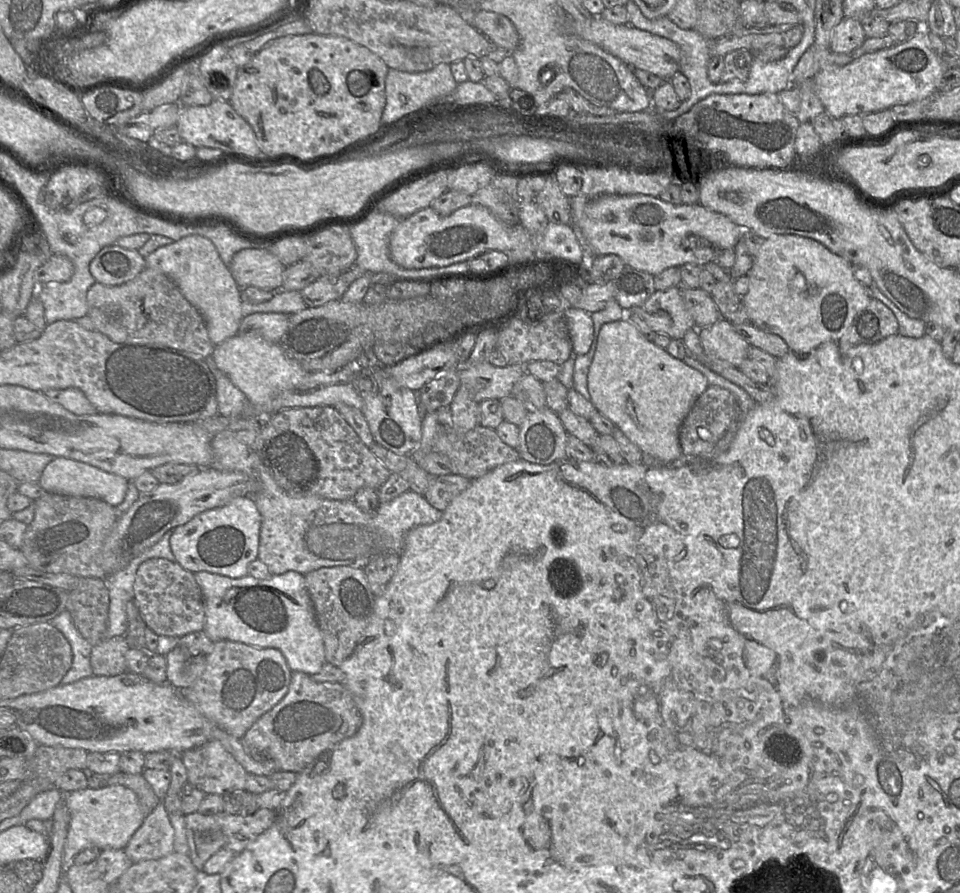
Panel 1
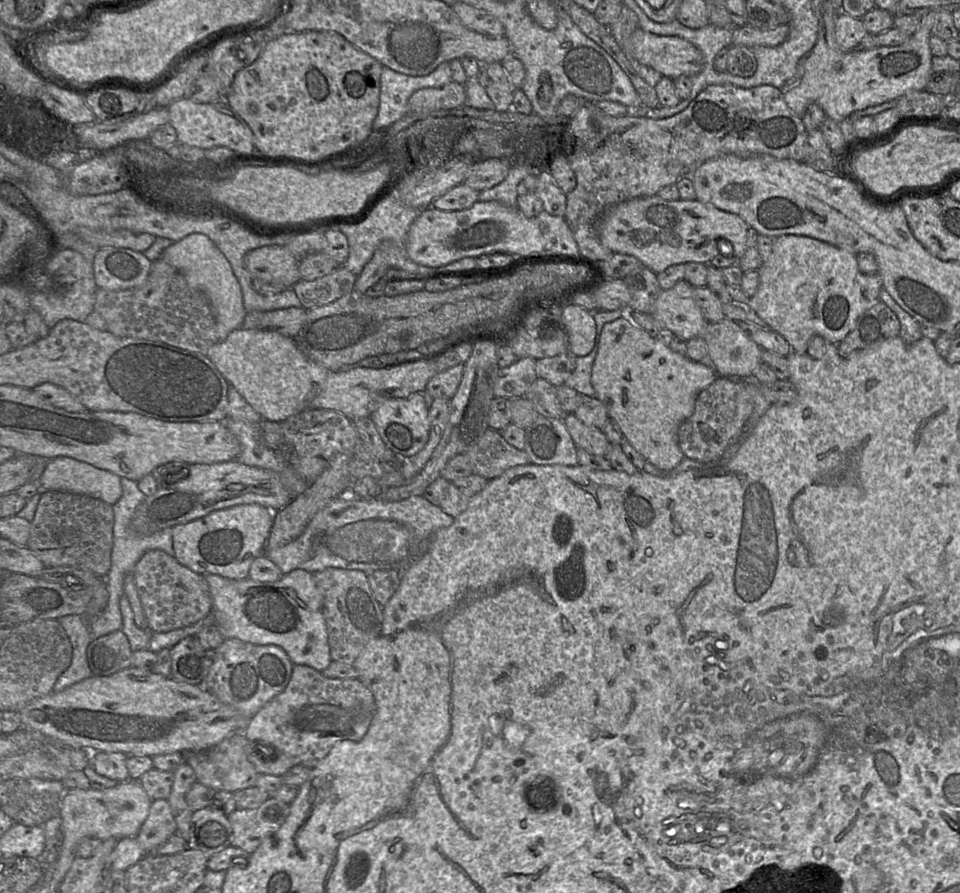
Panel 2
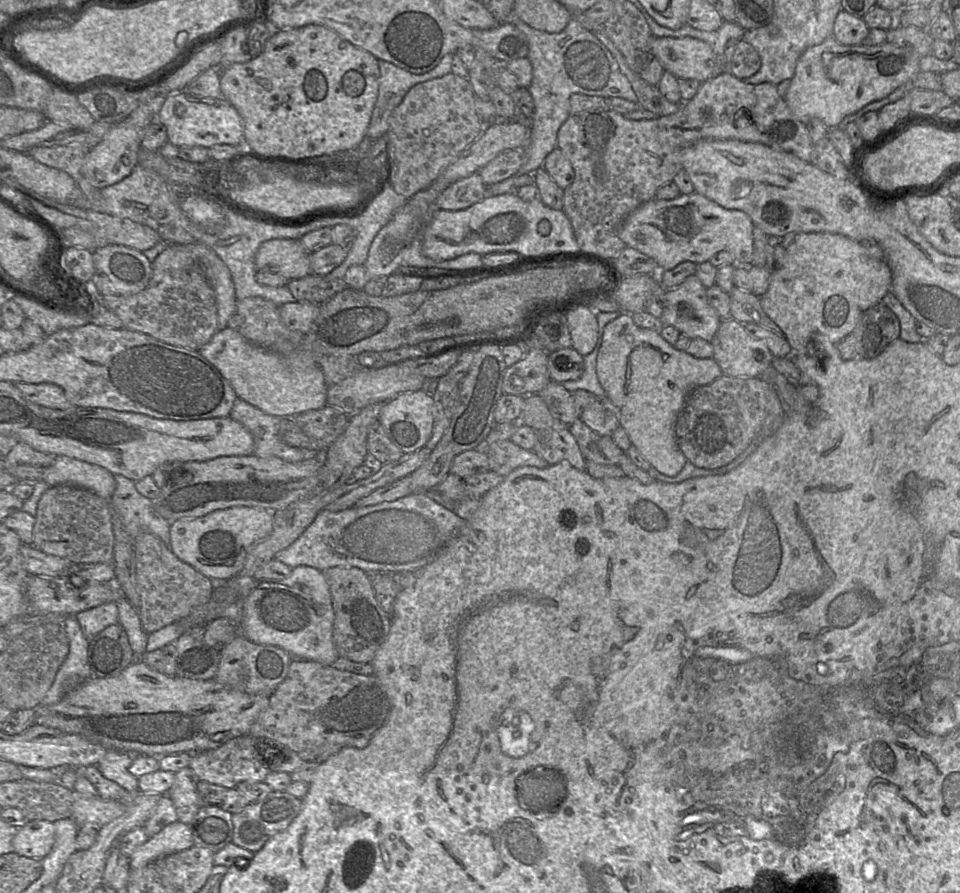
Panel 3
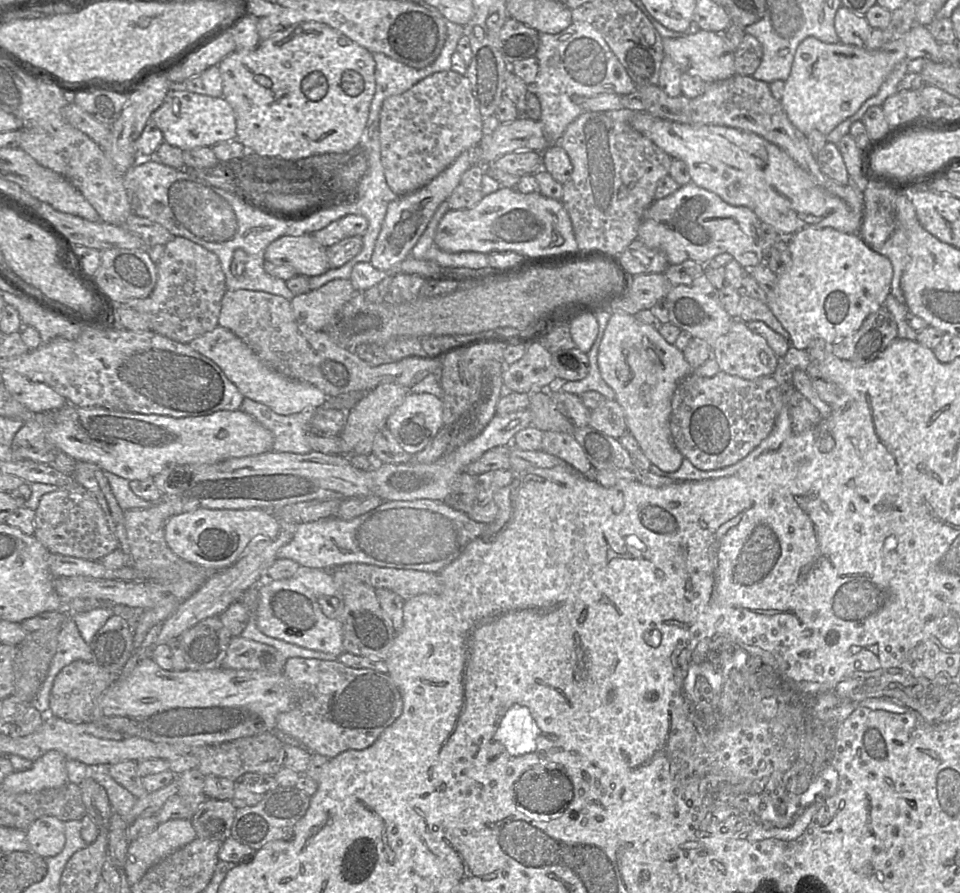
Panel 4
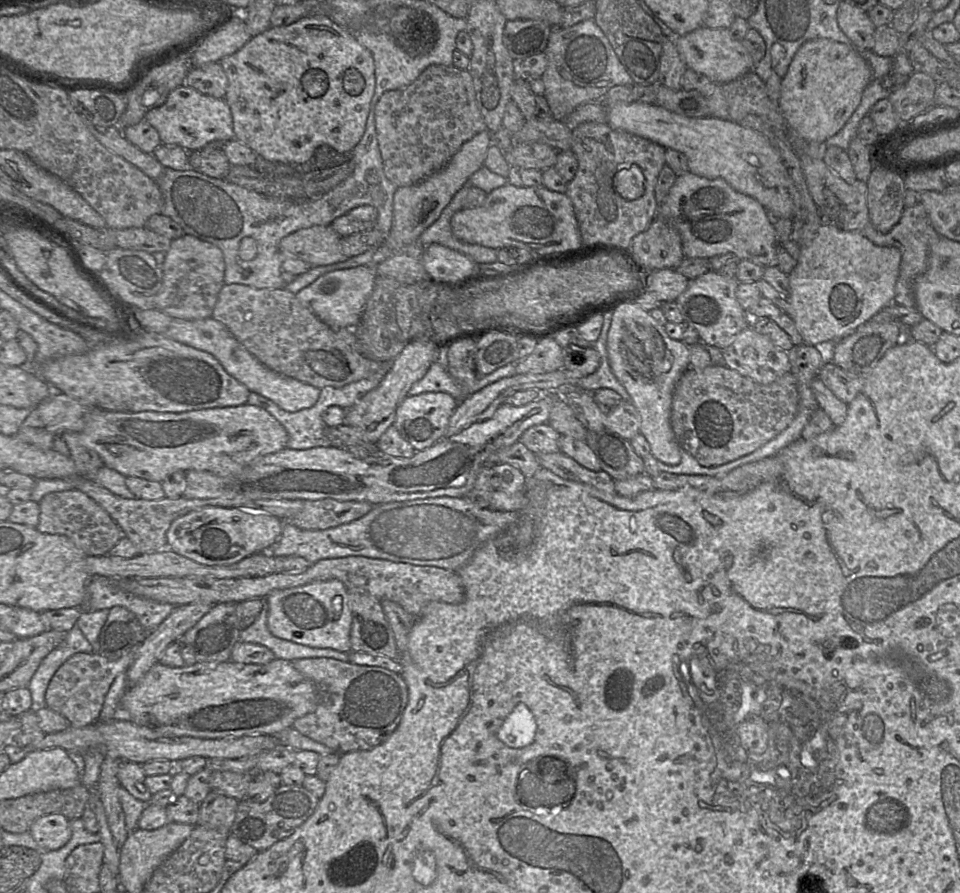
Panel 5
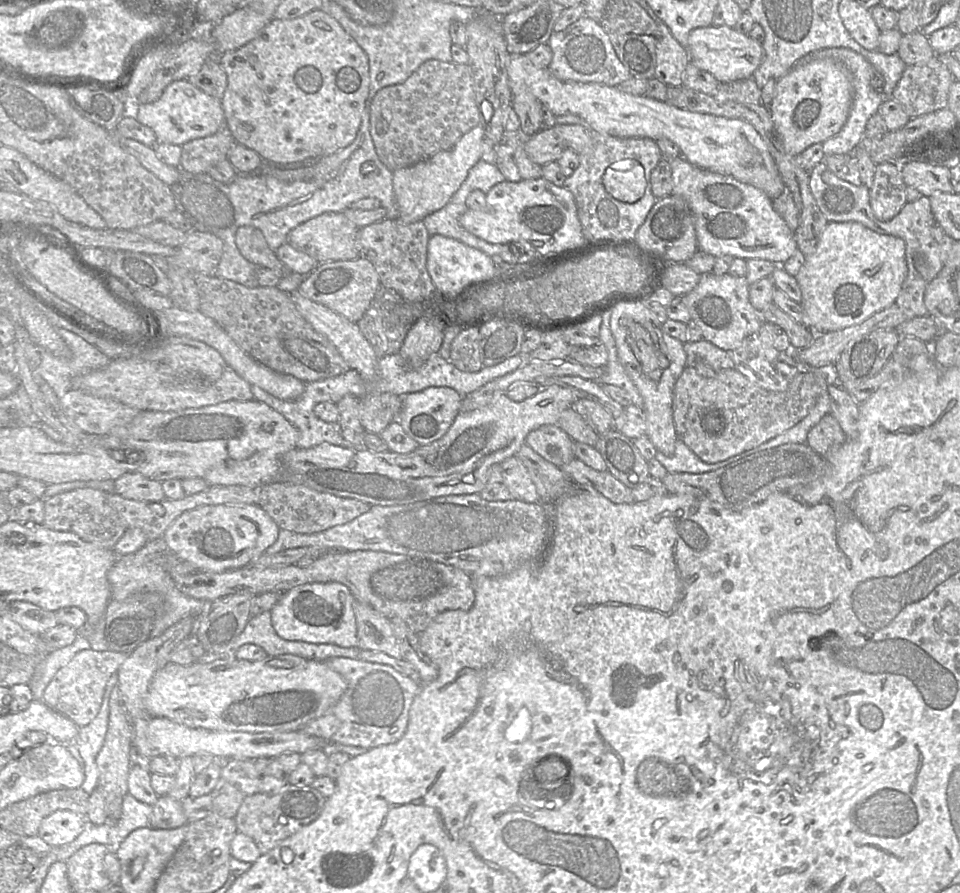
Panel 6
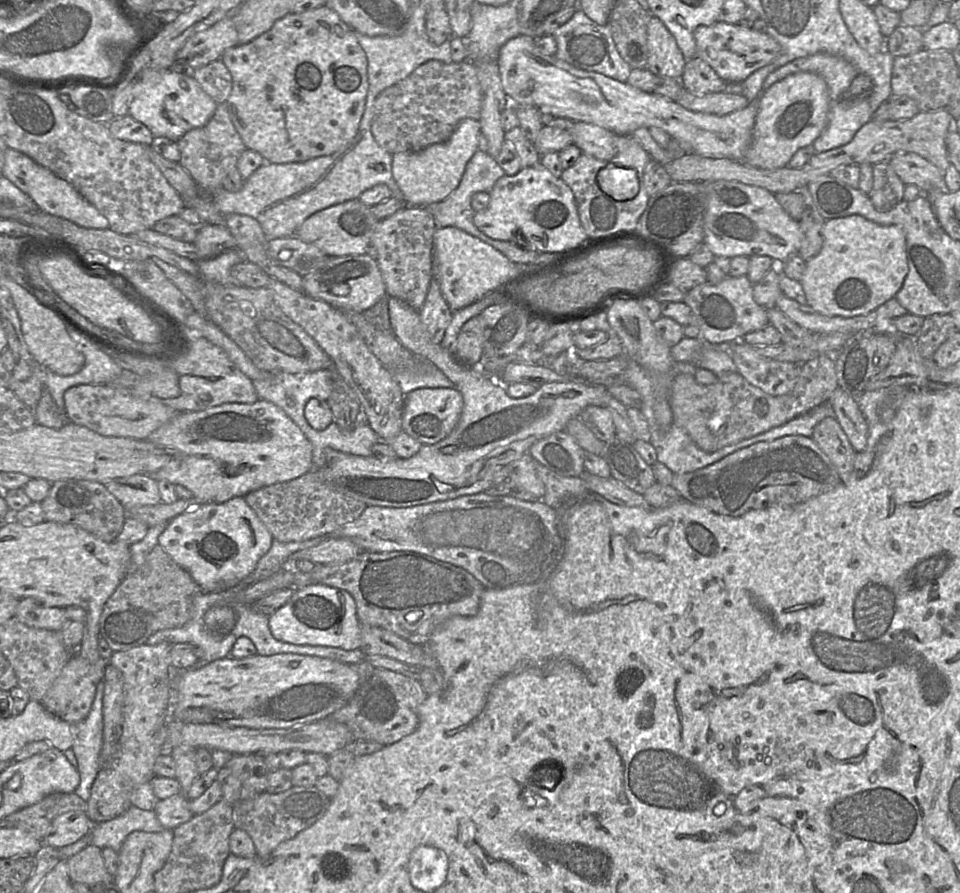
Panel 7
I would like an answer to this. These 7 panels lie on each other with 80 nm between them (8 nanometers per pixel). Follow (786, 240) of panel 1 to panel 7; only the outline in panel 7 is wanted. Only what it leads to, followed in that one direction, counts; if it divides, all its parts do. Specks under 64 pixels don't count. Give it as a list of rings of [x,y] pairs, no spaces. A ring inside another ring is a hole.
[[[861,215],[826,220],[820,252],[806,262],[800,280],[807,304],[825,316],[868,314],[901,289],[908,274],[906,235],[899,225],[880,225]]]

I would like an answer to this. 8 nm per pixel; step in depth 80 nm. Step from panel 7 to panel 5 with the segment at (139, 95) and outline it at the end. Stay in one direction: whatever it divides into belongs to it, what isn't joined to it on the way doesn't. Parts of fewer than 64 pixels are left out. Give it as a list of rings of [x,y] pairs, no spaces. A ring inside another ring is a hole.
[[[185,84],[172,90],[162,105],[148,111],[144,120],[158,131],[162,144],[178,145],[188,152],[201,150],[210,142],[234,139],[232,114],[224,98],[202,94]]]

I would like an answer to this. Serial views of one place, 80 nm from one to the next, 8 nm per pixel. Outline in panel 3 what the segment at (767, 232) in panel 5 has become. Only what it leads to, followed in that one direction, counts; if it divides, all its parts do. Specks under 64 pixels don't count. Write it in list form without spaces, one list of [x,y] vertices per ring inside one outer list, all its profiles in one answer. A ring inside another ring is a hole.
[[[693,192],[671,200],[654,198],[643,203],[626,218],[620,238],[627,247],[654,259],[660,271],[673,269],[684,261],[701,264],[720,251],[732,253],[737,264],[749,267],[753,255],[754,227],[745,212],[726,209]]]

